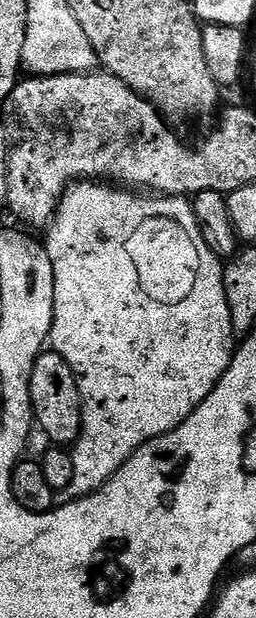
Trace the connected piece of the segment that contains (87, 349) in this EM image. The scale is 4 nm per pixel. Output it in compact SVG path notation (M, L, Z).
M77 181L72 187L67 187L61 196L47 234L49 239L46 238L44 244L55 269L55 313L49 334L51 347L61 354L67 365L71 365L81 394L81 435L71 451L75 461L75 481L71 481L71 485L67 485L67 489L59 495L61 503L73 503L98 491L147 441L163 437L163 433L171 433L171 429L191 417L207 393L215 389L223 373L227 373L233 360L235 336L231 325L231 309L227 309L227 293L223 293L222 260L218 259L207 241L203 241L203 233L199 233L193 205L188 198L142 197L132 190L118 189L101 181Z

